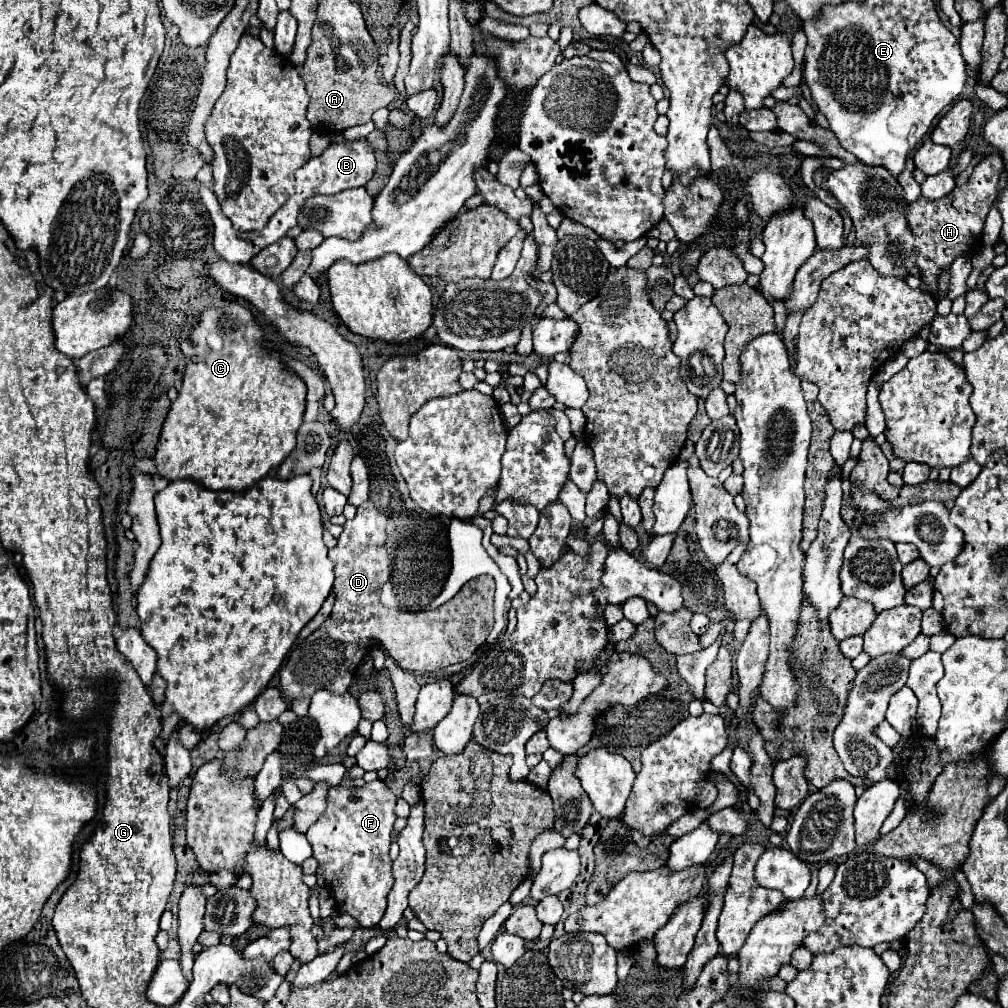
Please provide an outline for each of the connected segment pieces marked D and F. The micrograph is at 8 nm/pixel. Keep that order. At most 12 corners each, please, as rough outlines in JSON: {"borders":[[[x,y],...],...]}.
{"borders":[[[386,515],[344,523],[330,617],[278,673],[286,699],[344,693],[380,643],[412,673],[466,661],[494,625],[494,579],[388,609]],[[330,787],[306,839],[336,911],[376,927],[396,795]]]}

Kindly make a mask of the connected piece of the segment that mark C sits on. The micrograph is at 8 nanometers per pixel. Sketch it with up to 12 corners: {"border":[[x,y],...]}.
{"border":[[236,301],[200,313],[154,455],[242,491],[296,445],[306,385]]}

